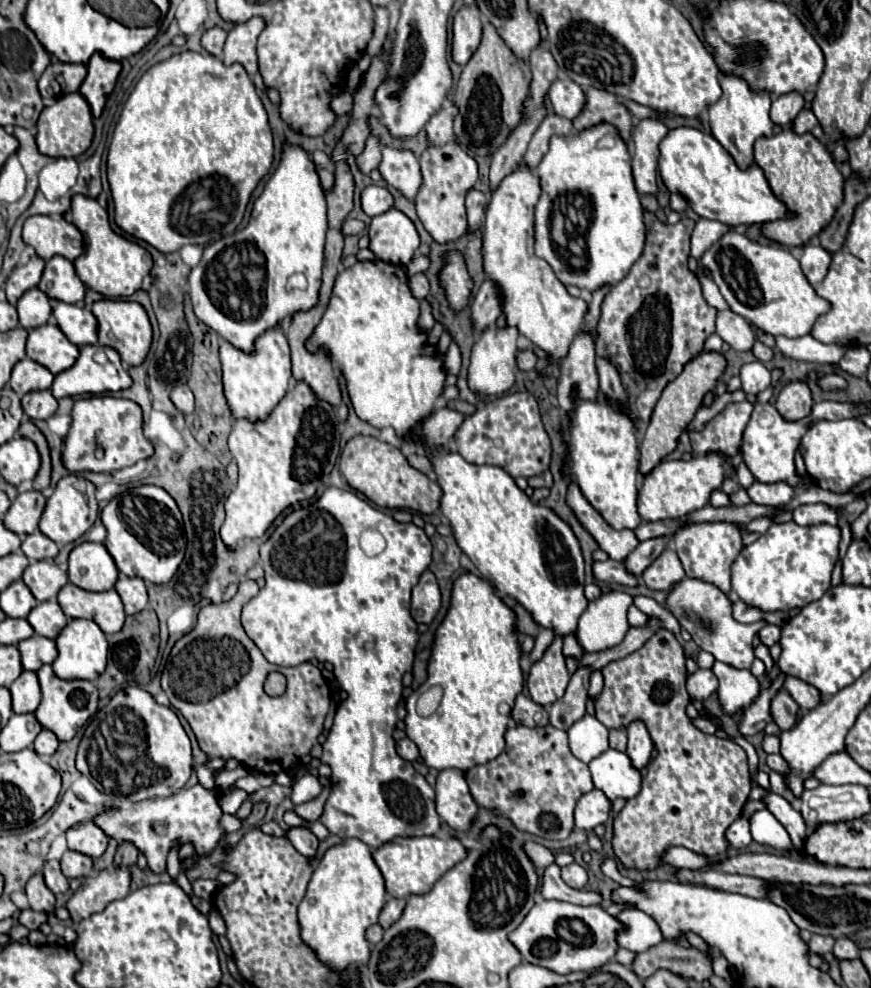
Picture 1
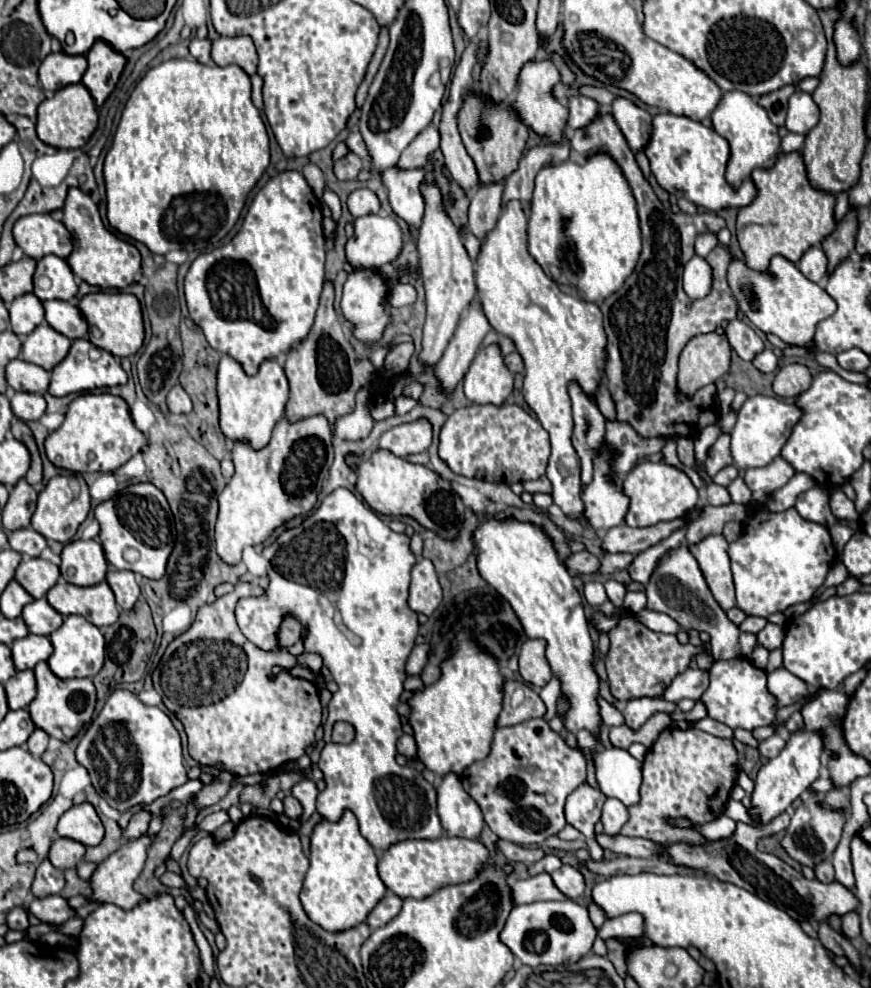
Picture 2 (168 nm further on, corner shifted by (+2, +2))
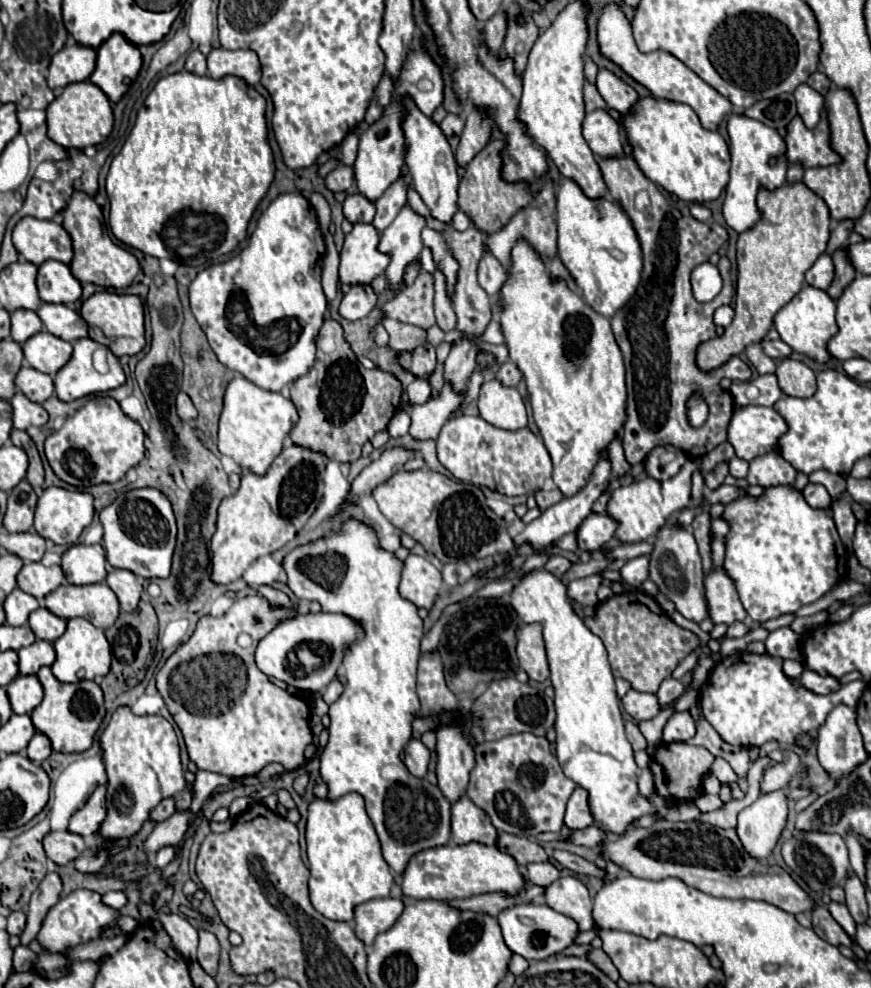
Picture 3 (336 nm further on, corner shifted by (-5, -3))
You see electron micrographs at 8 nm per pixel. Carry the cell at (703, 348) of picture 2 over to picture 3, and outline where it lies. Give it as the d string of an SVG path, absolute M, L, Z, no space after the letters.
M802 182L796 184L784 184L782 188L774 192L760 190L758 194L758 208L762 210L762 218L756 222L754 228L742 232L738 236L736 246L736 266L738 266L738 278L736 278L736 316L732 324L726 328L724 336L718 336L714 340L704 342L698 348L698 364L704 370L718 368L724 364L724 360L730 360L738 352L742 352L746 346L760 342L766 338L768 330L774 326L776 312L788 304L804 286L804 272L816 262L820 254L824 254L828 238L830 238L830 212L822 198L818 198L810 188L806 188Z

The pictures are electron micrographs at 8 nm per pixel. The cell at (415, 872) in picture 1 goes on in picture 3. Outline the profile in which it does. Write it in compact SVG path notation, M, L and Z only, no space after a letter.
M468 842L462 846L438 846L418 852L406 866L402 874L402 892L410 898L432 898L432 900L454 900L470 898L488 892L504 892L508 896L518 896L524 890L524 874L510 854L500 852L498 848Z

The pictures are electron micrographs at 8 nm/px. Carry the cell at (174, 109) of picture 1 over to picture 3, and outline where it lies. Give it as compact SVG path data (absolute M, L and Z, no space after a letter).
M182 70L160 78L106 176L112 234L148 256L170 258L186 266L204 266L214 260L214 254L216 260L230 254L246 238L248 222L274 180L264 108L266 100L238 76L214 80Z

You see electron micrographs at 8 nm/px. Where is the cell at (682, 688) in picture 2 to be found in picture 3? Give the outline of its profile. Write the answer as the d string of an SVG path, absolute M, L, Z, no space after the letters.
M668 678L668 680L664 680L664 682L660 684L660 688L658 688L658 692L656 692L656 698L658 698L658 702L660 702L662 706L666 706L666 704L674 702L676 698L680 698L682 692L684 692L684 686L682 686L678 680Z

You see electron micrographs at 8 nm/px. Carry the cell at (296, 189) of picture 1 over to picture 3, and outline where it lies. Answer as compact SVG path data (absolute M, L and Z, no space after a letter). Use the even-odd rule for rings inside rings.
M280 194L262 212L248 246L238 256L198 272L190 284L190 308L224 366L270 392L280 392L312 368L316 336L326 314L326 296L320 284L324 254L324 238L310 202L300 194ZM298 274L304 276L304 282L298 282Z

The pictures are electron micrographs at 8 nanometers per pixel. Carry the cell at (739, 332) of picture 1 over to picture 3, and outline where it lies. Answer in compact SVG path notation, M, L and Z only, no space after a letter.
M760 344L748 346L746 354L748 354L748 360L754 364L754 368L758 370L758 374L772 374L776 370L776 362L762 352Z

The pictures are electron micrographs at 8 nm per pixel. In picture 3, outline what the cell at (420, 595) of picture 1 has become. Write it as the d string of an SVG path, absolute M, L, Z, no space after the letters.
M410 554L404 560L400 580L402 598L410 600L418 608L430 610L440 594L440 586L442 586L442 574L430 560L416 554Z

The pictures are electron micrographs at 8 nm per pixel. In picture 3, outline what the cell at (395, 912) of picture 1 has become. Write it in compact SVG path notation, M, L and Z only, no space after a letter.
M378 898L358 904L354 908L354 934L364 942L364 946L372 946L380 932L392 928L402 910L404 902L400 898Z

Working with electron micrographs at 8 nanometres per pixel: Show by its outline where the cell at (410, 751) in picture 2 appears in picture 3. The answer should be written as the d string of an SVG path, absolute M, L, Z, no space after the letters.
M410 740L404 748L404 764L410 770L412 776L424 778L428 772L430 762L430 750L420 740Z

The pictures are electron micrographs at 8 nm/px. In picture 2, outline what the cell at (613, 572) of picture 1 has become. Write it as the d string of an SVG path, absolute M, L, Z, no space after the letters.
M581 551L581 553L575 553L569 561L565 561L565 565L569 567L569 571L573 573L597 573L599 567L601 567L601 559L591 555L589 551Z

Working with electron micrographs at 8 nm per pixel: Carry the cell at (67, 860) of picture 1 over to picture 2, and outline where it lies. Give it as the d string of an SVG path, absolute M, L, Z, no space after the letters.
M57 837L51 845L49 851L49 861L59 869L59 871L67 871L67 869L75 869L79 861L83 861L85 857L85 847L73 839L61 839Z

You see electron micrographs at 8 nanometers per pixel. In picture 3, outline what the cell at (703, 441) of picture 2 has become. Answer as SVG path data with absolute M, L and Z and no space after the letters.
M638 556L628 560L622 570L620 570L622 580L632 586L632 588L640 588L640 584L644 580L648 580L648 558L646 556Z

